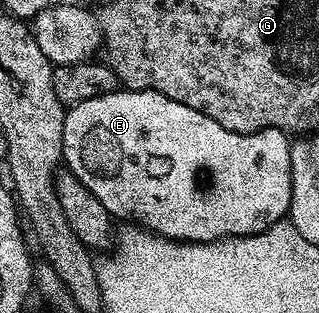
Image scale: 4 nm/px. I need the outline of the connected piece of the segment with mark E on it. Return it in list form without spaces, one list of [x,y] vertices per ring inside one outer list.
[[[119,89],[92,97],[92,101],[80,101],[80,105],[66,111],[64,121],[64,137],[62,138],[62,153],[65,166],[79,179],[84,186],[108,209],[115,220],[133,221],[137,226],[162,235],[165,239],[177,239],[183,243],[211,243],[217,239],[235,239],[237,235],[255,235],[267,229],[274,223],[283,222],[287,218],[292,197],[292,177],[290,176],[290,148],[292,146],[287,132],[268,129],[253,131],[251,135],[241,135],[239,131],[224,129],[212,117],[200,113],[196,109],[188,109],[188,105],[180,105],[180,101],[172,101],[155,91],[128,91]]]

